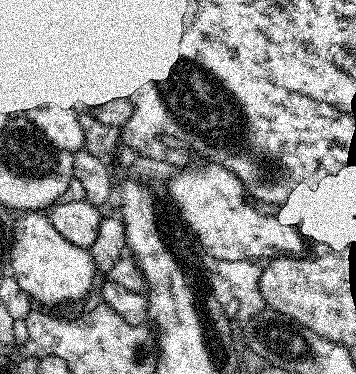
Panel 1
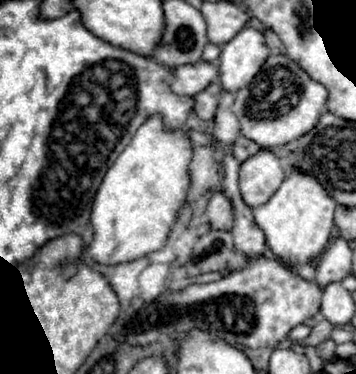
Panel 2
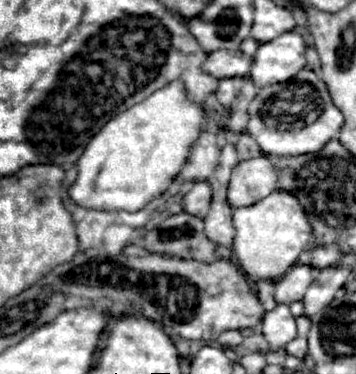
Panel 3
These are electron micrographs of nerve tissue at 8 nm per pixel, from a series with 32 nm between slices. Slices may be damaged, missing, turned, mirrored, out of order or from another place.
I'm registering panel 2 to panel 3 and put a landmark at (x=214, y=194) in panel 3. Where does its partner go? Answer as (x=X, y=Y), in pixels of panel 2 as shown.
(x=231, y=205)

